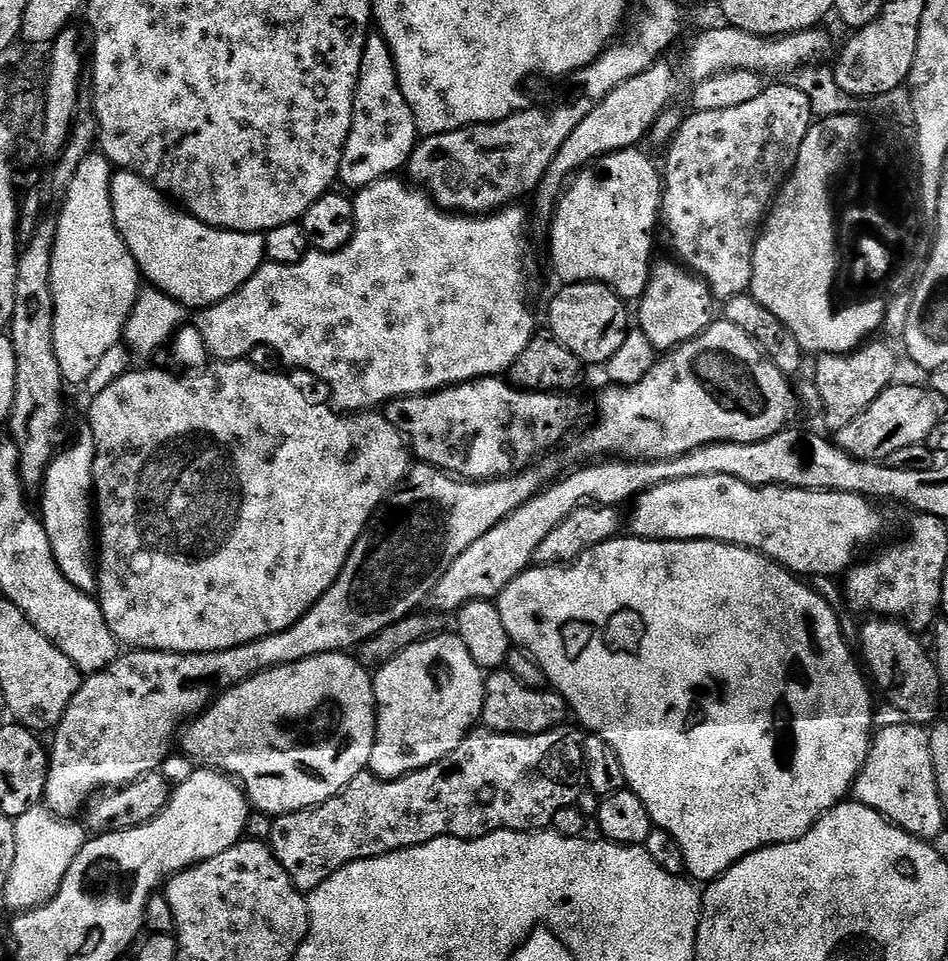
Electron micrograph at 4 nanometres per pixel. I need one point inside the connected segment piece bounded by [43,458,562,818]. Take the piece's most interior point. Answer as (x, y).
(117, 729)

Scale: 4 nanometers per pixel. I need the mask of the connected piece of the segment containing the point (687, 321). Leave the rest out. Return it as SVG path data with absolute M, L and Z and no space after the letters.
M657 259L653 263L648 285L638 301L640 309L634 312L635 323L636 320L640 323L637 324L638 330L646 334L646 339L650 341L650 346L654 346L657 354L672 352L678 346L690 342L690 338L698 338L702 330L712 325L712 307L718 304L703 276L669 260Z

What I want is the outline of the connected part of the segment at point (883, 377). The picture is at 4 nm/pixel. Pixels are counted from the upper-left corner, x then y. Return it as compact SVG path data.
M876 342L865 343L845 356L820 356L817 359L814 383L829 433L838 433L848 423L854 422L854 418L858 418L858 414L862 414L862 410L866 410L866 406L870 406L870 402L874 402L874 398L897 379L895 350L888 344L872 343Z

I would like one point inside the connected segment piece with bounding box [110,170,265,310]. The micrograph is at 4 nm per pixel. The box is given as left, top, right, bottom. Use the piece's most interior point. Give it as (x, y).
(195, 265)

